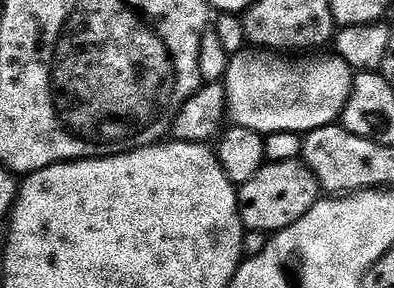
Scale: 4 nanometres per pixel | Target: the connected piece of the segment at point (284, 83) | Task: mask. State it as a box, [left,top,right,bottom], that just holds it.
[225,48,355,136]

